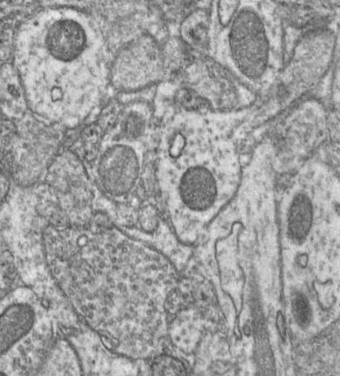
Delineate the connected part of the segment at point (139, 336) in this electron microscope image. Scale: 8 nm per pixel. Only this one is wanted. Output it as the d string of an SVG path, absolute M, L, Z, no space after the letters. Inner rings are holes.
M48 224L43 231L43 241L46 260L51 273L58 285L70 300L72 306L78 315L85 321L85 323L98 332L104 341L107 343L108 348L117 354L132 358L132 359L148 359L152 352L155 350L158 342L164 337L168 336L168 312L165 308L165 301L168 295L177 288L180 274L176 271L172 263L159 251L146 245L145 243L135 240L124 234L119 228L112 226L103 232L93 232L88 227L71 227L65 229L57 229L56 227Z

